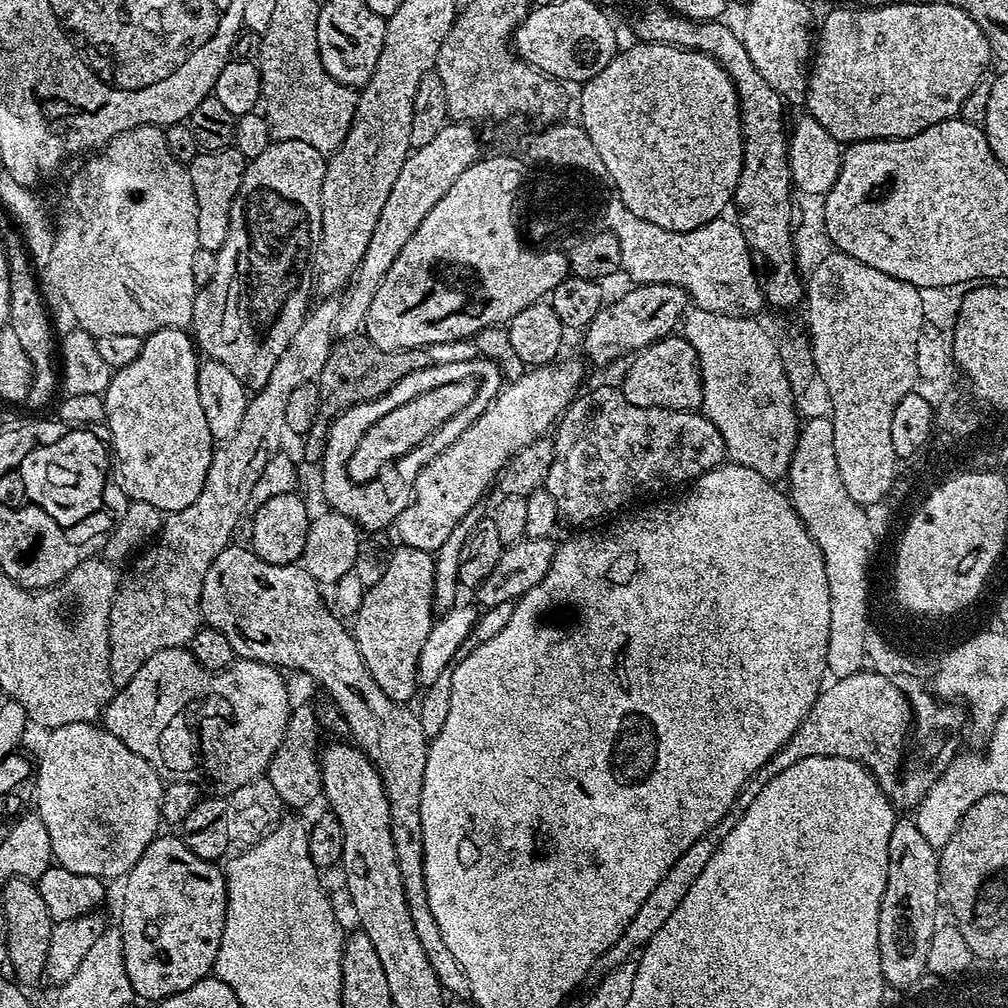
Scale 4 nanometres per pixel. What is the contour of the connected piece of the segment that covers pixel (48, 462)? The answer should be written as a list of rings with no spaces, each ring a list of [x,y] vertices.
[[[70,434],[54,448],[30,454],[22,468],[28,492],[62,524],[76,522],[98,504],[100,494],[100,438]]]

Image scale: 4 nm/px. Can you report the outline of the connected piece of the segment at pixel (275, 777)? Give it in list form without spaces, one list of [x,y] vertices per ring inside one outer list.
[[[311,701],[293,705],[282,746],[275,752],[266,773],[266,777],[275,787],[287,809],[304,808],[316,800],[319,801],[323,795],[318,735],[320,729],[317,726],[317,716],[314,714]]]

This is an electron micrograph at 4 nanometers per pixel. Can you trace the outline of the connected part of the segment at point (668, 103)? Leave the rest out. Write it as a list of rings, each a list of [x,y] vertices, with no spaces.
[[[636,42],[633,48],[617,51],[606,70],[602,74],[594,74],[579,89],[580,92],[580,117],[579,123],[583,125],[586,134],[590,136],[594,147],[602,158],[603,165],[608,171],[607,179],[616,187],[615,195],[625,204],[626,209],[644,218],[646,222],[652,222],[662,226],[665,230],[688,231],[712,219],[723,217],[728,212],[728,204],[733,203],[736,187],[742,174],[742,150],[744,149],[744,135],[740,125],[740,103],[736,93],[736,84],[726,74],[723,66],[712,56],[704,52],[692,52],[689,48],[675,48],[669,44],[649,44]]]

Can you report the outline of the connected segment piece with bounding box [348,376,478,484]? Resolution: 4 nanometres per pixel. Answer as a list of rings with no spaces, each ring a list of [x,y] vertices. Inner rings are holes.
[[[477,377],[462,378],[462,382],[450,382],[446,386],[438,386],[435,390],[426,390],[426,394],[418,394],[414,402],[406,402],[398,406],[398,410],[390,410],[383,418],[378,418],[366,434],[362,434],[362,442],[354,446],[354,454],[350,455],[348,464],[348,476],[354,484],[365,484],[374,479],[387,464],[392,464],[398,458],[402,458],[414,446],[418,446],[434,430],[446,422],[446,418],[452,418],[458,414],[474,398],[476,393]]]

